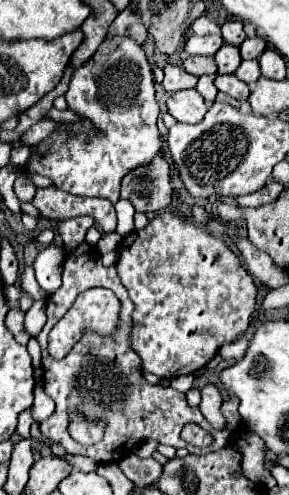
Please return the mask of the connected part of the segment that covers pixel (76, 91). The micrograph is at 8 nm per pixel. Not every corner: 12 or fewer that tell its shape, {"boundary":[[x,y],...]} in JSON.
{"boundary":[[114,38],[74,72],[68,108],[102,132],[54,132],[24,170],[116,202],[160,150],[152,68]]}

